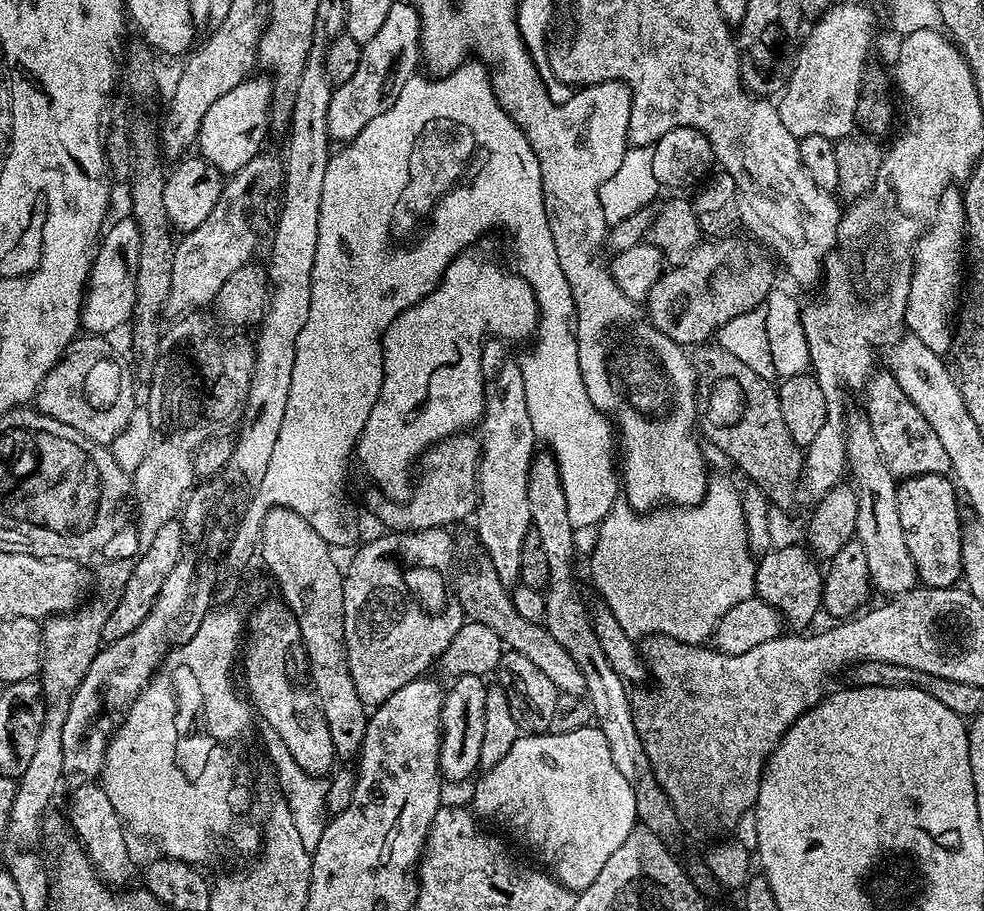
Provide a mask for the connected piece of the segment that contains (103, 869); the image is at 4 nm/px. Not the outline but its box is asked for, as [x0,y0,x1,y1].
[66,778,136,886]

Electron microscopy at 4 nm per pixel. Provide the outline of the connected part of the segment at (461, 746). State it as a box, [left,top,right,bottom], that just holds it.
[440,674,487,781]

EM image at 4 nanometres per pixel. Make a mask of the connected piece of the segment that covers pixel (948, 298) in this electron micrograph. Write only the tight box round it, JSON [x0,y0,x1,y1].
[904,187,965,357]

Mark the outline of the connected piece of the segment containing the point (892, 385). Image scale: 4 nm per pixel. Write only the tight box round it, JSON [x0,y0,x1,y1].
[862,371,950,478]

